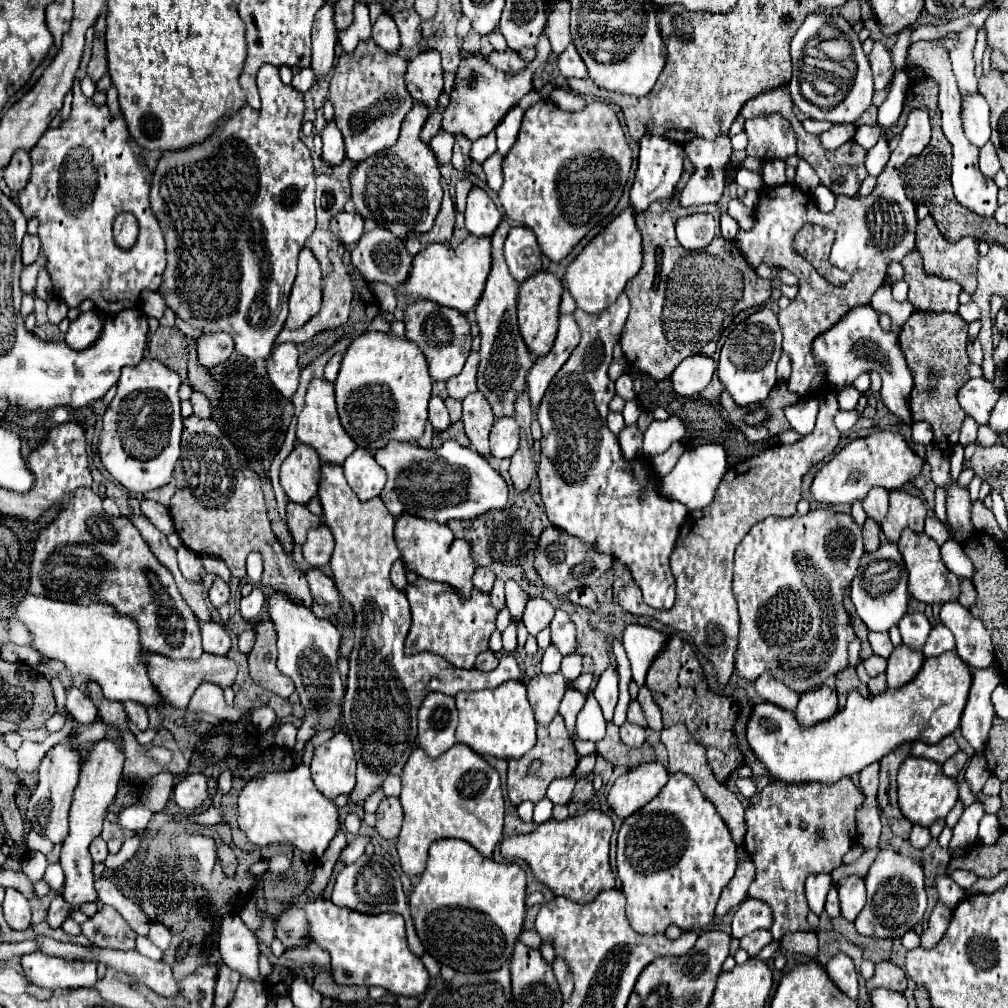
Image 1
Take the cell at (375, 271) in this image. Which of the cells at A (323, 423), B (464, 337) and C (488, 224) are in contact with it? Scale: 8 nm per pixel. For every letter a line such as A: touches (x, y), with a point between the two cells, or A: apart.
A: apart
B: apart
C: apart

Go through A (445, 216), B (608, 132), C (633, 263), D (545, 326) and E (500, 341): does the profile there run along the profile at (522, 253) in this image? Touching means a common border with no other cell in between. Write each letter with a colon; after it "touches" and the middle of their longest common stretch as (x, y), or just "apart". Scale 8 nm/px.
A: apart
B: touches (533, 234)
C: apart
D: touches (531, 275)
E: touches (505, 259)

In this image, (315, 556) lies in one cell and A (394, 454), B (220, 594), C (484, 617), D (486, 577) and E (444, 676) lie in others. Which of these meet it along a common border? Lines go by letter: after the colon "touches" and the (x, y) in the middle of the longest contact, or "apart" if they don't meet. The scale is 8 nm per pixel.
A: apart
B: apart
C: apart
D: apart
E: touches (333, 540)

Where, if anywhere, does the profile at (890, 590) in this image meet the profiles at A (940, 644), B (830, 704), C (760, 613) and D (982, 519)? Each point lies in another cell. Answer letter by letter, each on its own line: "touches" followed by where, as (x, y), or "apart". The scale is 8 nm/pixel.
A: apart
B: apart
C: touches (857, 568)
D: apart

